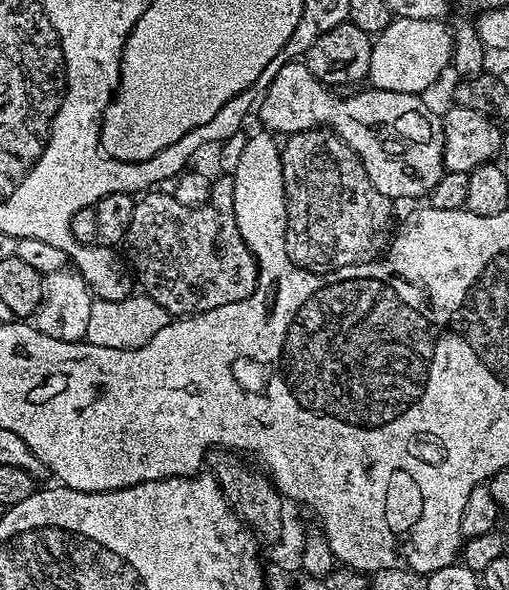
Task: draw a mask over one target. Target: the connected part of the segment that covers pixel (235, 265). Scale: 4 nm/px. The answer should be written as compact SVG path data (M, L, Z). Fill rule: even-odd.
M222 174L219 177L211 183L208 202L200 206L183 206L169 191L150 190L142 201L135 203L132 210L132 223L128 226L124 241L129 267L137 283L142 283L141 291L160 302L160 306L164 306L164 310L174 318L192 316L195 312L216 310L220 306L246 300L254 292L258 281L258 263L240 234L240 226L236 226L233 175Z

